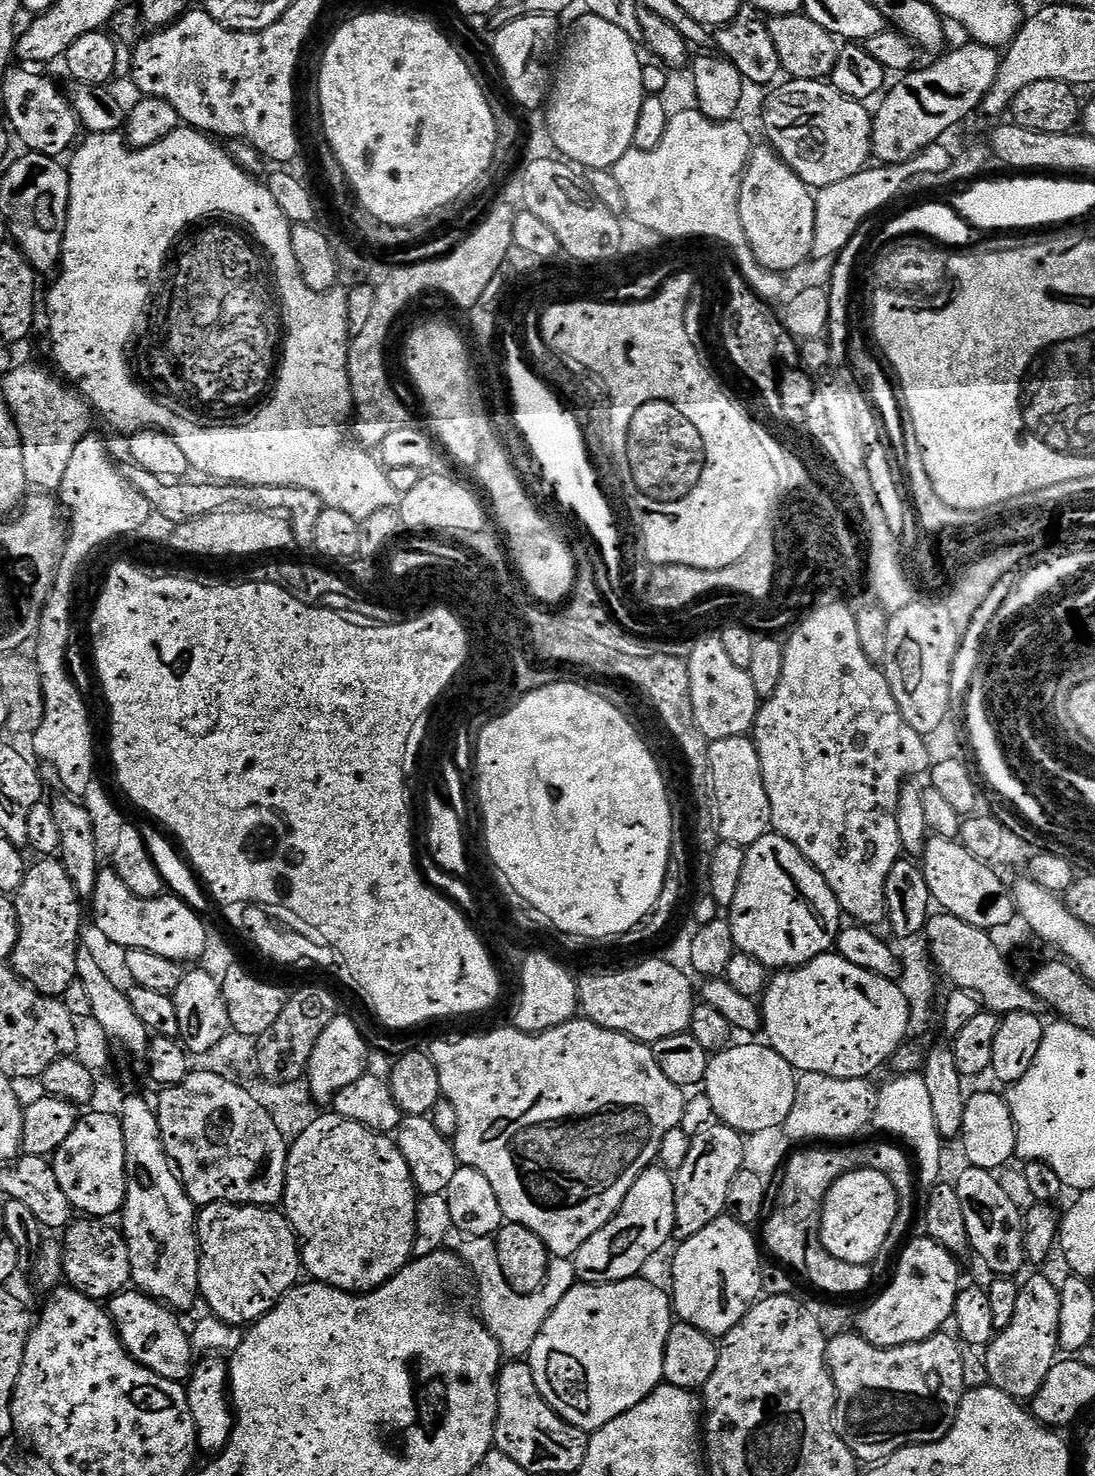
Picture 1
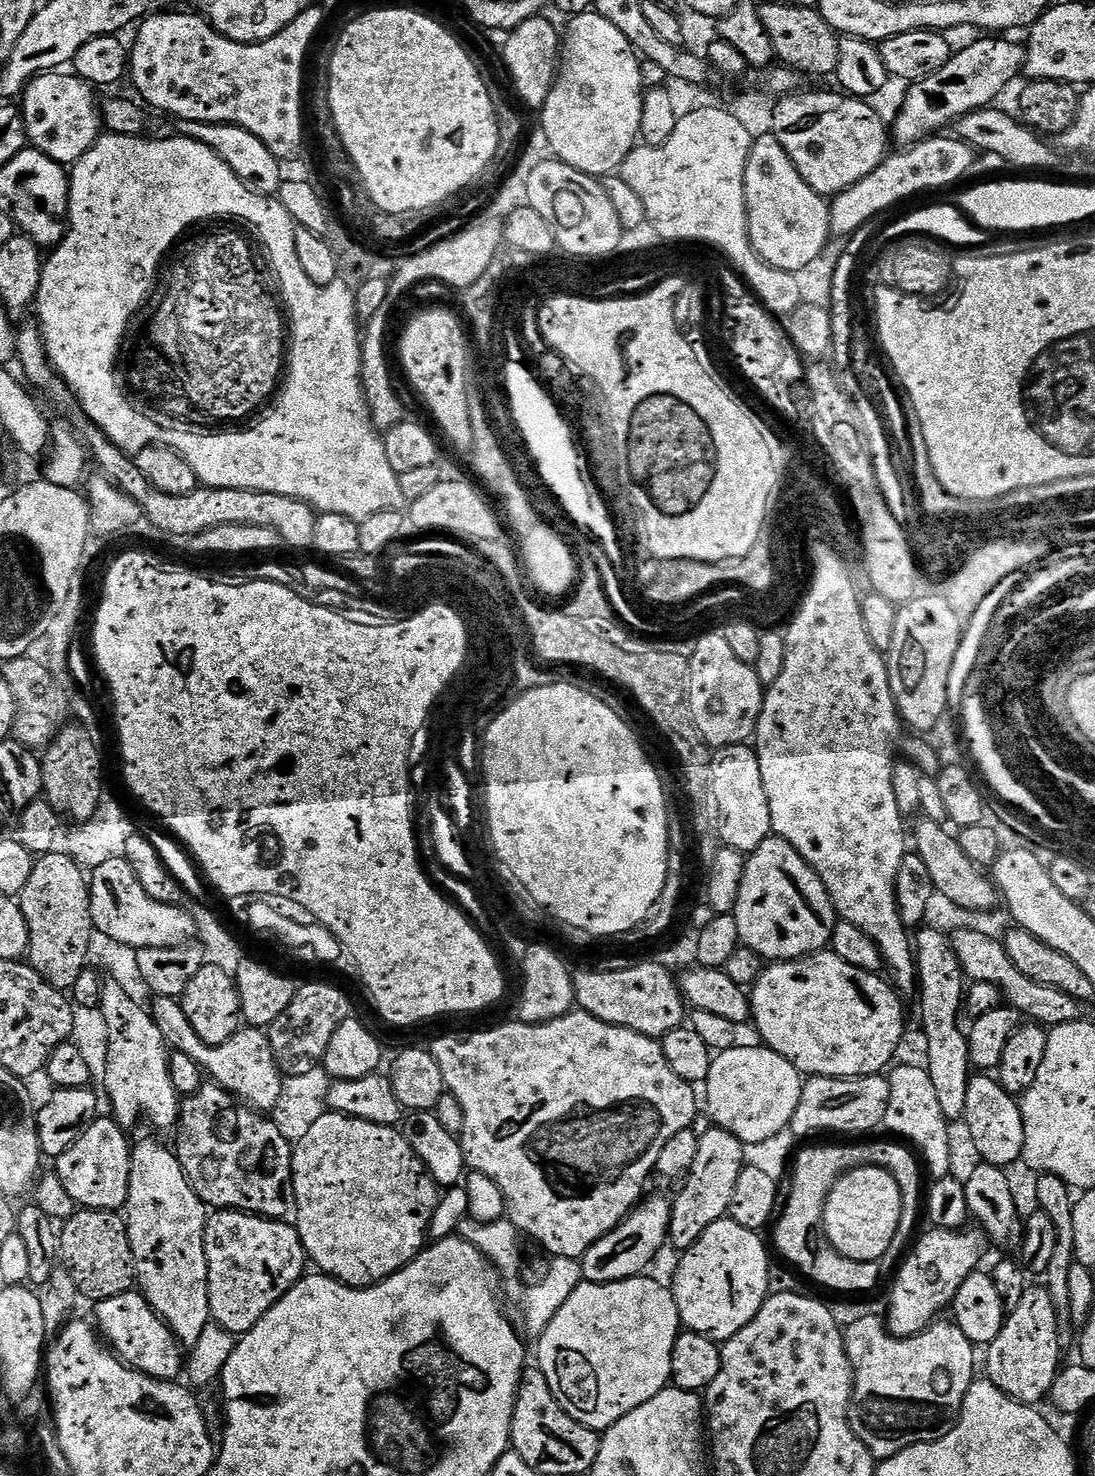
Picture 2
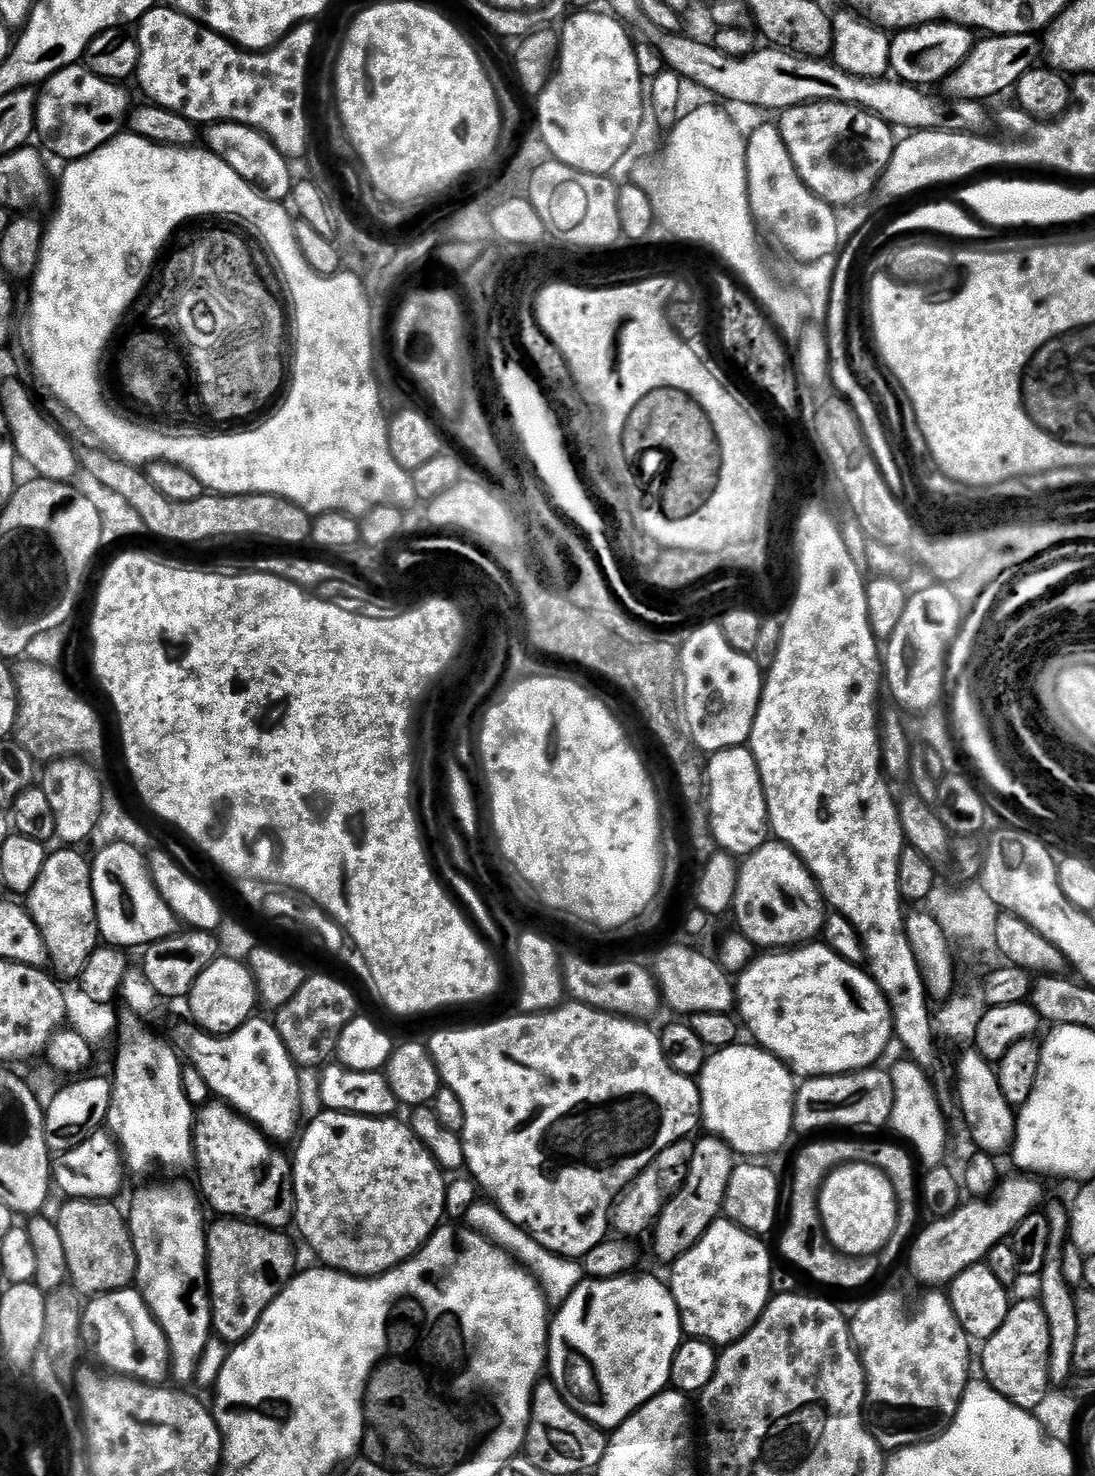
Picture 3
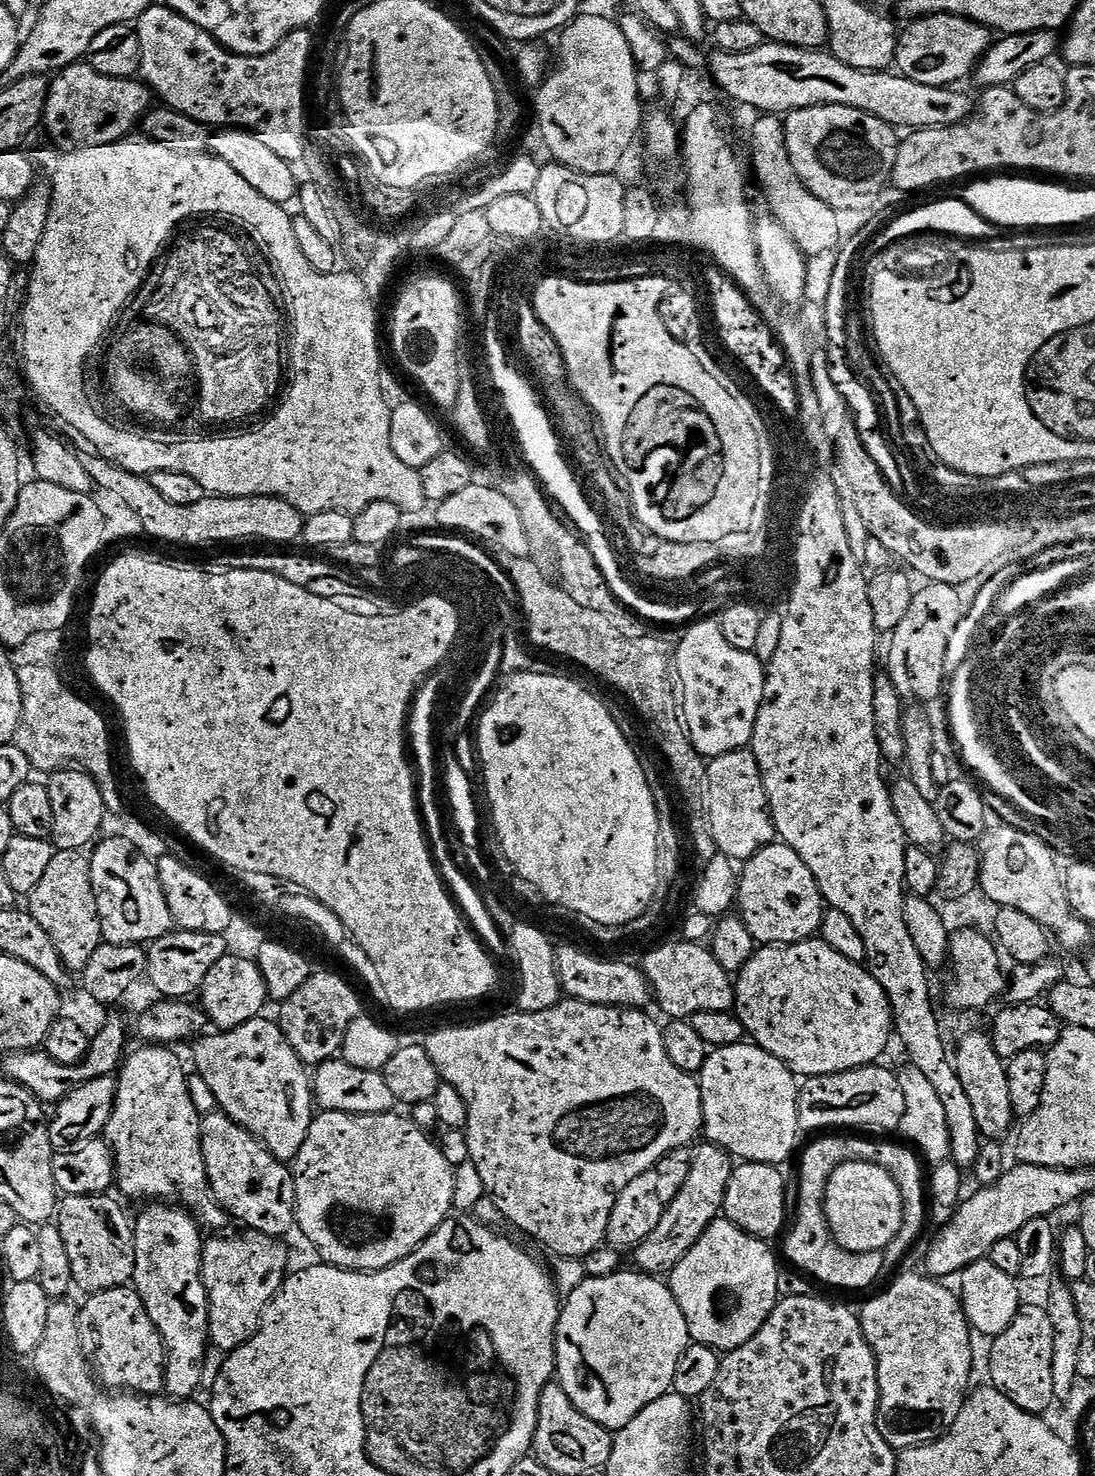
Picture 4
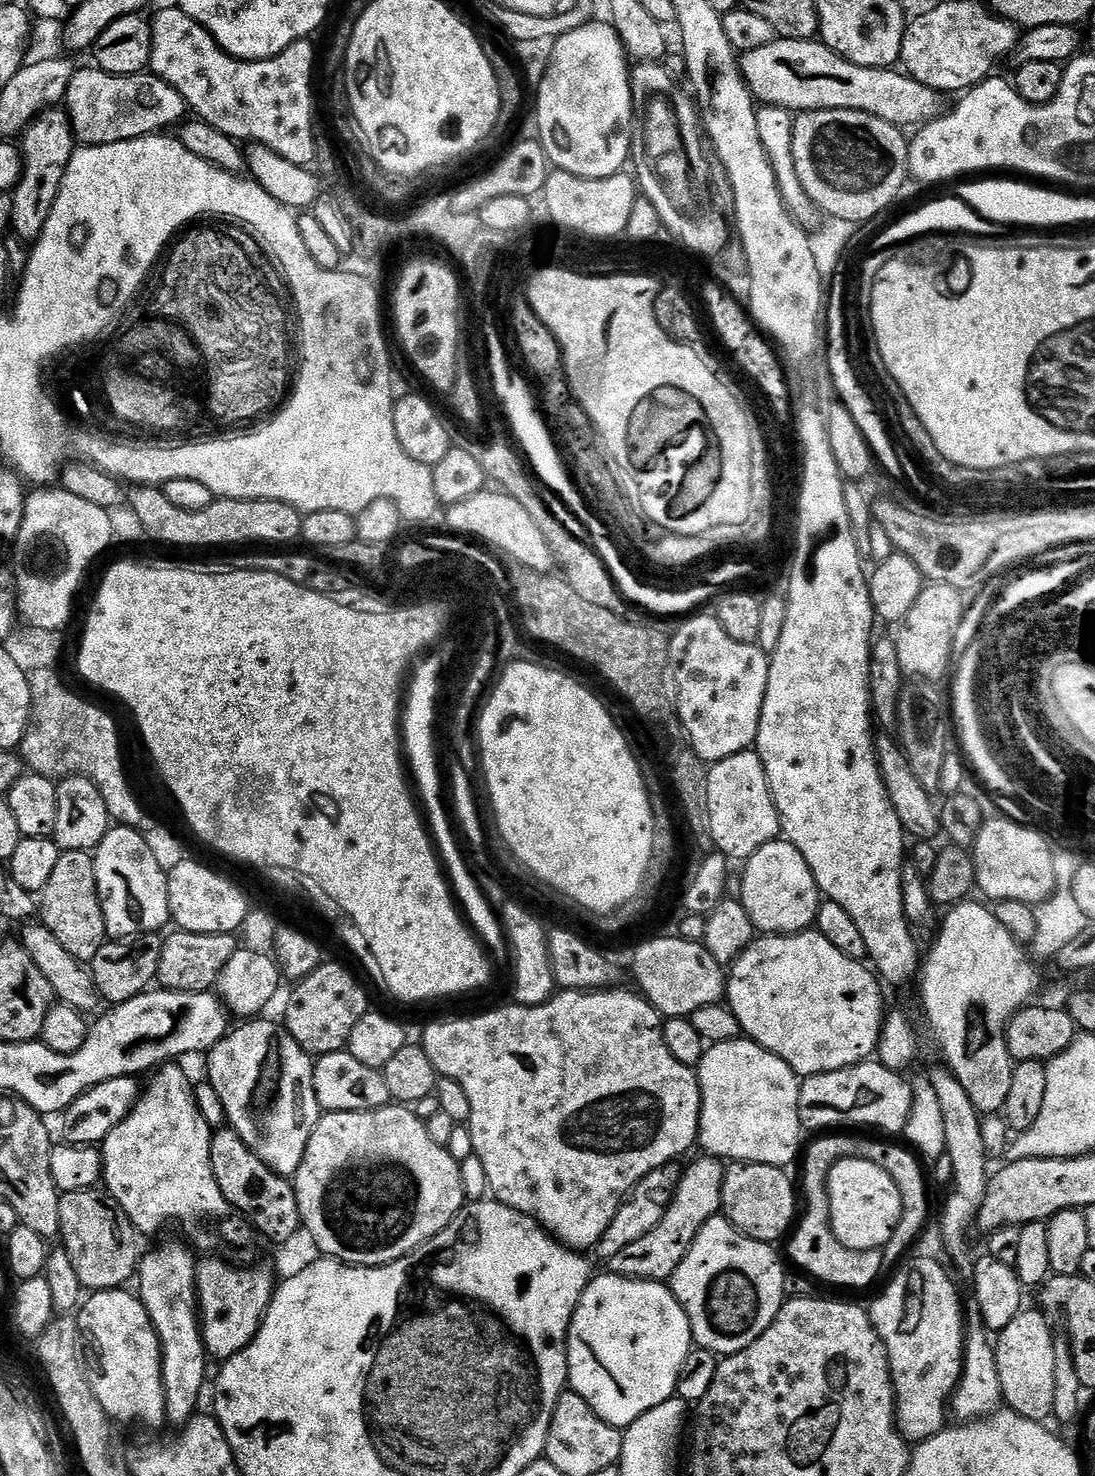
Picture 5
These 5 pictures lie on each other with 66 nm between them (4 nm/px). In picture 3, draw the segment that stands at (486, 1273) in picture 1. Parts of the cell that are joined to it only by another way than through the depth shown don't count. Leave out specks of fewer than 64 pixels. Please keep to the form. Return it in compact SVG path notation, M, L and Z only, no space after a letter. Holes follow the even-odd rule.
M477 1202L470 1206L466 1219L467 1227L473 1228L475 1232L481 1232L483 1236L487 1236L492 1243L504 1249L517 1264L523 1266L529 1273L534 1274L544 1289L544 1295L549 1305L565 1304L573 1290L580 1285L580 1281L585 1279L585 1269L575 1259L559 1256L550 1250L546 1250L546 1246L542 1246L536 1241L526 1229L510 1222L504 1211L496 1207L495 1203L487 1203Z

